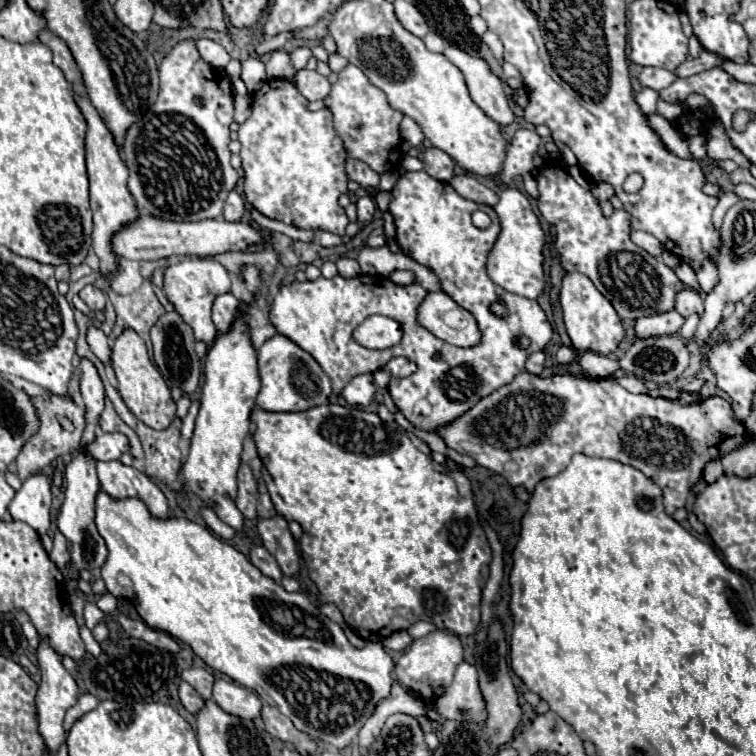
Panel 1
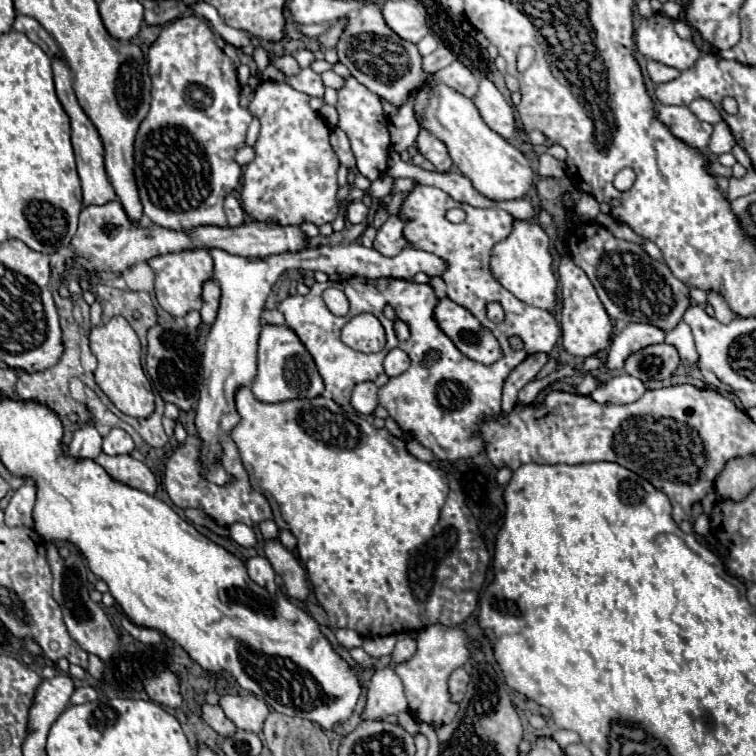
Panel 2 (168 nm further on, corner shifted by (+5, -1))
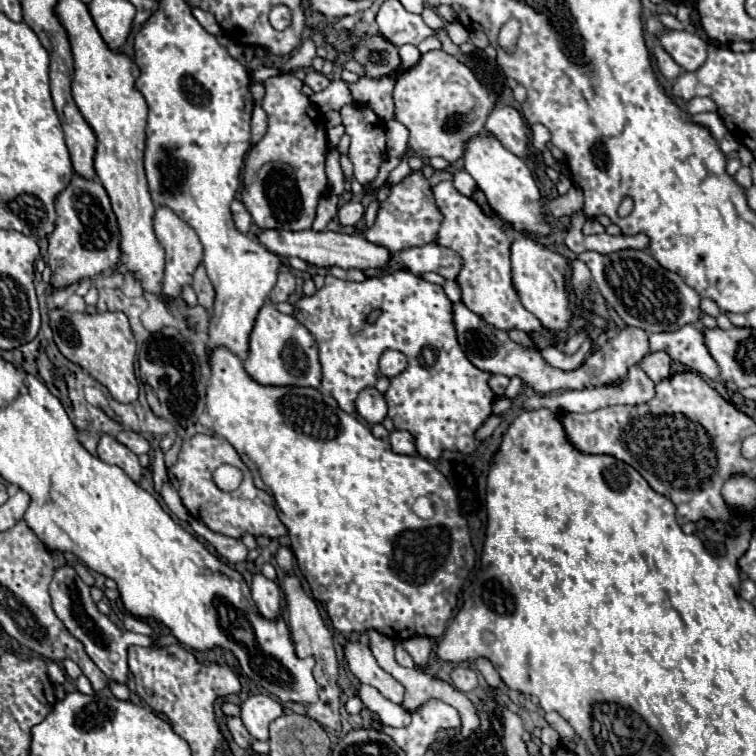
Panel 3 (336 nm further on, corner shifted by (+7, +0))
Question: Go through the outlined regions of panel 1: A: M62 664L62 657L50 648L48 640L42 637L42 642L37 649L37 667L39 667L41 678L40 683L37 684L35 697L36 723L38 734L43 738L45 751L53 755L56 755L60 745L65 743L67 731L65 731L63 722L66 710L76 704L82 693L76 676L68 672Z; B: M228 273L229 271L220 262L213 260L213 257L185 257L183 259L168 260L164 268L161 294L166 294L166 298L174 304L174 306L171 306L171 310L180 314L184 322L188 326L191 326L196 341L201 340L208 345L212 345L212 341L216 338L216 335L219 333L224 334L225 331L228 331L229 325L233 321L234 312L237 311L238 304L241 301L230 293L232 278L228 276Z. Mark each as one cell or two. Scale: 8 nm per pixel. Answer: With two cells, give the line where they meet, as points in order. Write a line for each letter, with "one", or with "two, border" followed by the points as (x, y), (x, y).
A: one
B: two, border (229, 291), (218, 294), (212, 300), (211, 321), (219, 332)

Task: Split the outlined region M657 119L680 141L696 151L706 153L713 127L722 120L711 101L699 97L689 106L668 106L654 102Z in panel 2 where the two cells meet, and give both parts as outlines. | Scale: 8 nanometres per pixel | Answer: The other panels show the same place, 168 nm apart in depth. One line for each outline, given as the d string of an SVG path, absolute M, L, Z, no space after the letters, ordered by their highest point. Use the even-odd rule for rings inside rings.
M704 97L694 99L692 103L689 104L688 109L691 110L698 119L709 123L710 125L715 125L722 120L720 111L717 111L717 108L713 106L713 103L704 99Z
M655 101L653 109L672 135L696 151L706 153L714 125L698 119L688 106L668 106Z

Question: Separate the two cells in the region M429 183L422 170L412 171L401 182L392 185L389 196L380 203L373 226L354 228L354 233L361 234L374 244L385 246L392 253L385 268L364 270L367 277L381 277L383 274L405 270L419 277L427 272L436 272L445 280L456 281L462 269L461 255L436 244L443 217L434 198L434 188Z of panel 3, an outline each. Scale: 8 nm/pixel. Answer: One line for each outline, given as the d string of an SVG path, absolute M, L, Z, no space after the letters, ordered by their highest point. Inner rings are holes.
M422 170L412 171L401 182L392 185L389 196L380 203L373 226L355 227L354 233L361 234L374 244L385 246L391 253L436 242L443 217L434 198L434 188L429 183Z
M433 242L392 253L385 268L364 270L364 274L367 277L381 277L383 274L405 270L422 277L427 272L436 272L445 280L456 281L461 269L462 259L458 252Z

